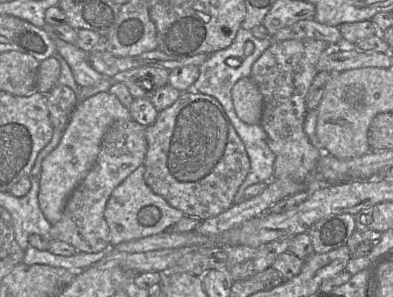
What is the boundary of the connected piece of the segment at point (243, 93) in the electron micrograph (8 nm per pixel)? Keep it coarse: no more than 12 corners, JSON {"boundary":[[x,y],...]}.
{"boundary":[[242,78],[231,91],[238,117],[260,125],[263,96]]}

